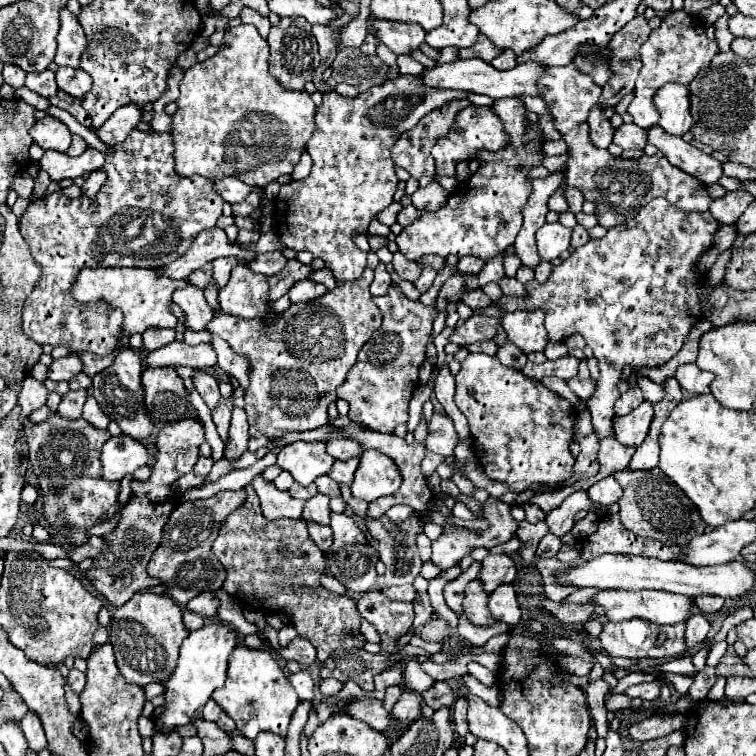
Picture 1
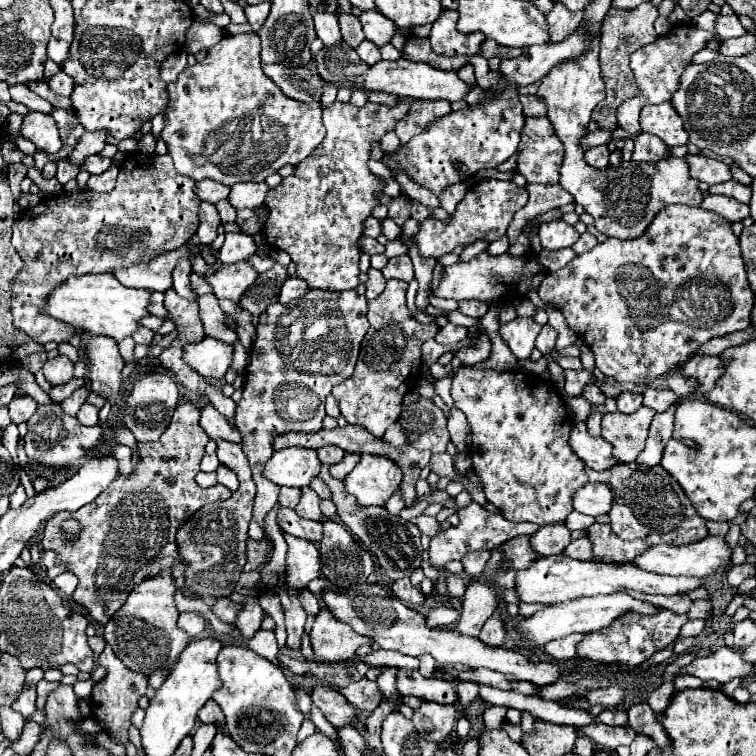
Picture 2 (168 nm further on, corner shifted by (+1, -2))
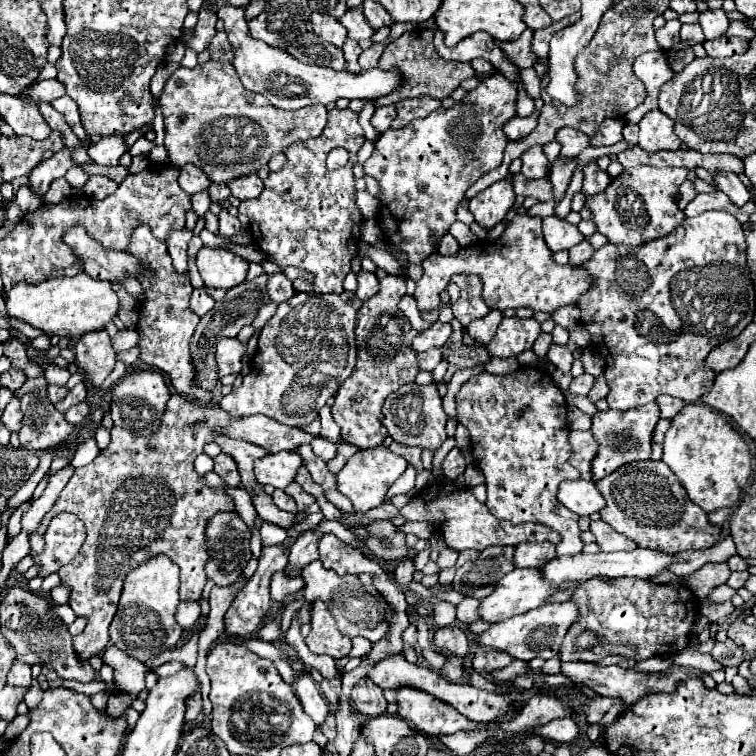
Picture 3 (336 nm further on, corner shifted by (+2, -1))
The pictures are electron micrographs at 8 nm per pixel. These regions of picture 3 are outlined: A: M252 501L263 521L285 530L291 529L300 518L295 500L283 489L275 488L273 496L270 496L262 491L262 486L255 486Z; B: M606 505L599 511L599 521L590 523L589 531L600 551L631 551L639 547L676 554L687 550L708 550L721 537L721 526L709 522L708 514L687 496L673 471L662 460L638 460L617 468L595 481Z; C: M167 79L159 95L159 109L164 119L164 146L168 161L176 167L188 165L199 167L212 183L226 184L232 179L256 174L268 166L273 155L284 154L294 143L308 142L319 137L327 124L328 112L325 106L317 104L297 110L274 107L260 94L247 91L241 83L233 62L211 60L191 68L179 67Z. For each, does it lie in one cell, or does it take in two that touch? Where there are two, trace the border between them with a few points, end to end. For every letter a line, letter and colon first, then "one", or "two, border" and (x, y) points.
A: two, border (272, 496), (272, 501), (278, 508), (298, 515)
B: two, border (600, 519), (604, 520), (619, 533), (630, 538), (637, 546)
C: one

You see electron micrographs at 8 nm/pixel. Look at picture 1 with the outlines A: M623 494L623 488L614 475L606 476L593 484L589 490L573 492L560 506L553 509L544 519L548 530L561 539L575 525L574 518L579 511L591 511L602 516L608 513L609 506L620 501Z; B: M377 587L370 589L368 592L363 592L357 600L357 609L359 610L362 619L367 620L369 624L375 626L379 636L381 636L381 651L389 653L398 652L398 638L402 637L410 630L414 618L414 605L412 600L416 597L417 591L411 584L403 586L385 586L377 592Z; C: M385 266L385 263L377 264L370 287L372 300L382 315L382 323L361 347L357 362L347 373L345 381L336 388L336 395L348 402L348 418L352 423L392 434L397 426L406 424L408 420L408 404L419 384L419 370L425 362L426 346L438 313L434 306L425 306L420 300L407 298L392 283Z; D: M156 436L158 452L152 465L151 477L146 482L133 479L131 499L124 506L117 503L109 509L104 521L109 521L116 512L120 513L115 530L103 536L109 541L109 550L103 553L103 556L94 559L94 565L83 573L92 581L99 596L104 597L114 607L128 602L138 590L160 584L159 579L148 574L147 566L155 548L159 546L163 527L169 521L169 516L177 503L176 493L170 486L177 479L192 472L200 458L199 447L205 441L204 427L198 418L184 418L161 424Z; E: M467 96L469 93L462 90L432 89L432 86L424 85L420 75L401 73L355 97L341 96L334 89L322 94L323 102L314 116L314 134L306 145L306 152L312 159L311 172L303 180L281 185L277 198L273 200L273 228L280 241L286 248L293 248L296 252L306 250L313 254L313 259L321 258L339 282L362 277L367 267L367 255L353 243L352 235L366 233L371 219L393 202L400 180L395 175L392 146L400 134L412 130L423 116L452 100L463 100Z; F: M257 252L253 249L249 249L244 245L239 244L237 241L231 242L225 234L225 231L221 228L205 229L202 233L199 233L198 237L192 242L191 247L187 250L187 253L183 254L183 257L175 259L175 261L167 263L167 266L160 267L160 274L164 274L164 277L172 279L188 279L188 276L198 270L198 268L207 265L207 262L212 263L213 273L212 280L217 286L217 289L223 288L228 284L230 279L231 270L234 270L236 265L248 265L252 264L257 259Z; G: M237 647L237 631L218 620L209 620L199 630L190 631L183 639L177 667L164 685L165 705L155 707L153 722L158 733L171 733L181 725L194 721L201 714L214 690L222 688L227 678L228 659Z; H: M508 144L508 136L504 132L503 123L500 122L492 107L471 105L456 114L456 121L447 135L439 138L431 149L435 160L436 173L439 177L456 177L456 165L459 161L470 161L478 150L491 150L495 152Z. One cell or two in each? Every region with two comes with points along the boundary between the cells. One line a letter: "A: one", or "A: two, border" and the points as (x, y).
A: two, border (587, 490), (587, 495), (595, 504), (602, 504), (607, 507)
B: two, border (383, 589), (383, 592), (391, 599), (411, 602)
C: two, border (391, 282), (384, 294), (372, 297)
D: one
E: one
F: two, border (211, 262), (219, 256), (231, 256), (238, 264)
G: one
H: one

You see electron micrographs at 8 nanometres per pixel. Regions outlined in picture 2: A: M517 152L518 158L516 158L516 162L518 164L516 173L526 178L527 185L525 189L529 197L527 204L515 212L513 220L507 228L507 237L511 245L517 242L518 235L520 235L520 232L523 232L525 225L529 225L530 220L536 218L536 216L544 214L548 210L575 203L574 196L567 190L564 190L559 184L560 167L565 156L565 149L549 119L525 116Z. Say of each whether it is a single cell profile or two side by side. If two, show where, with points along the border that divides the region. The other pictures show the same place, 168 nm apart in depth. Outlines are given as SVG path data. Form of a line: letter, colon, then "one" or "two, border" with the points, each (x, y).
A: two, border (527, 183), (543, 183), (558, 183)

